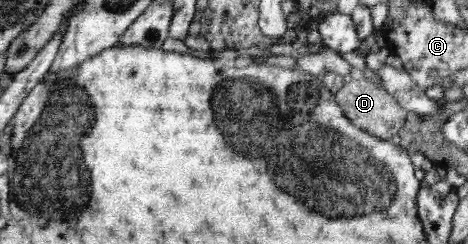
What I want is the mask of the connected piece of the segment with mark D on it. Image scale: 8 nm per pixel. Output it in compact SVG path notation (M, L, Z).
M362 78L362 80L352 79L345 82L343 86L336 92L336 102L340 105L342 112L352 124L356 124L358 128L362 128L368 134L376 134L378 138L388 140L390 136L394 136L398 130L404 126L408 111L400 106L400 103L382 85L376 84Z

